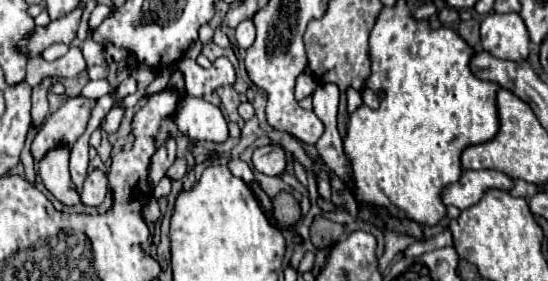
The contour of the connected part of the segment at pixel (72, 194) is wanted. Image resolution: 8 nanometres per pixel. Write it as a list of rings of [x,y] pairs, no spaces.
[[[57,148],[51,150],[41,162],[39,162],[39,176],[45,184],[45,188],[65,206],[75,206],[79,204],[79,194],[77,188],[73,188],[69,168],[69,150],[67,148]]]

